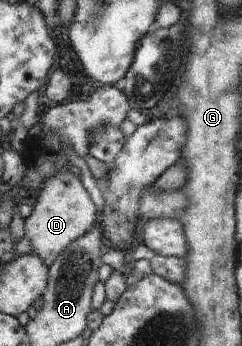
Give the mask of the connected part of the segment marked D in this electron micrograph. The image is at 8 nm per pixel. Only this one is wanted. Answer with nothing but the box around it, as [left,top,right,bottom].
[25,165,98,267]

